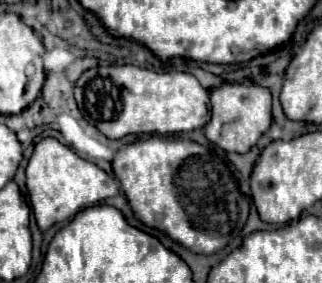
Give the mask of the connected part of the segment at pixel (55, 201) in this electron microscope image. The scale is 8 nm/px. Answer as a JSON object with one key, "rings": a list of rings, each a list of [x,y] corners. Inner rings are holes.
{"rings":[[[54,137],[42,139],[26,167],[26,187],[34,211],[34,219],[40,231],[50,229],[54,223],[72,219],[78,211],[96,205],[108,197],[116,197],[120,191],[118,181],[112,181],[100,167],[80,159],[70,147],[62,145]]]}

